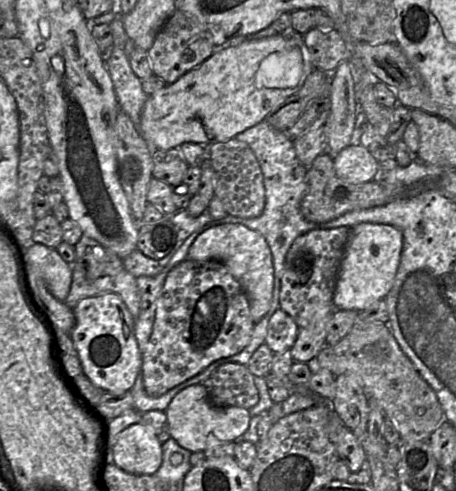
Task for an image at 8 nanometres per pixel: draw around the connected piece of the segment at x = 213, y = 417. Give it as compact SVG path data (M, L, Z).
M201 383L188 386L178 392L165 412L171 438L191 452L204 451L209 446L218 443L241 441L241 437L249 428L250 420L253 417L245 408L215 407L209 401L207 390Z

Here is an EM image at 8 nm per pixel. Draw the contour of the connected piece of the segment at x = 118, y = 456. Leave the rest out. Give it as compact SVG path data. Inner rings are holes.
M141 422L125 428L110 448L110 463L132 474L153 475L162 459L162 444L157 434Z

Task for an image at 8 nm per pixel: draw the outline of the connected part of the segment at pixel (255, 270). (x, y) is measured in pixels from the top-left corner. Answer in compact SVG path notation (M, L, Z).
M220 224L203 231L192 243L187 259L196 262L218 260L224 264L246 293L252 320L257 323L268 312L274 289L271 250L258 232L241 224Z

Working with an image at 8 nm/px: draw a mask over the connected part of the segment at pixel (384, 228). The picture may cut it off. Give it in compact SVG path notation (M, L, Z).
M359 223L349 229L332 302L335 310L362 312L385 299L390 291L400 262L403 234L394 226L378 223Z

